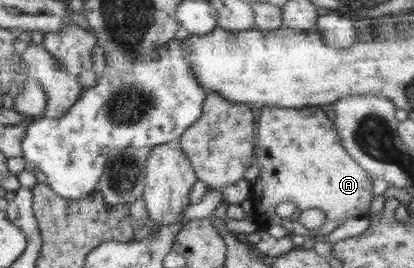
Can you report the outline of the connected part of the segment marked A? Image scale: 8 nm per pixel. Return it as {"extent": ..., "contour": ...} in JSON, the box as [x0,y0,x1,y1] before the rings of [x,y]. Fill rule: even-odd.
{"extent":[249,105,374,239],"contour":[[[278,105],[261,106],[262,113],[256,125],[256,142],[253,157],[258,162],[260,175],[251,181],[249,200],[253,205],[253,220],[266,230],[272,224],[286,228],[288,236],[316,235],[319,239],[324,238],[334,229],[342,225],[350,217],[364,217],[368,214],[370,203],[374,199],[372,183],[374,178],[365,172],[356,160],[346,151],[341,144],[340,136],[334,129],[334,125],[325,109],[321,106],[305,106],[304,108],[283,108]],[[283,201],[296,203],[297,215],[307,209],[321,209],[326,216],[326,221],[317,231],[306,229],[297,215],[280,218],[275,213],[276,206]]]}

